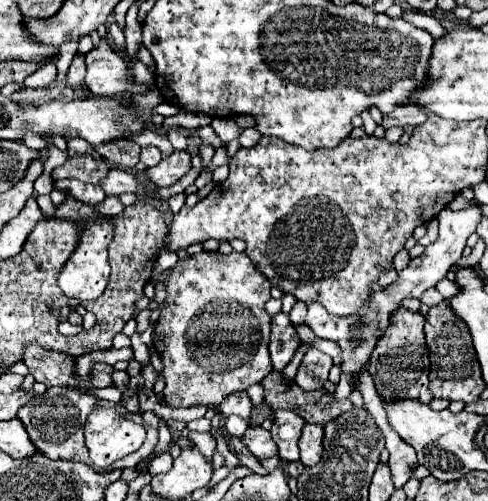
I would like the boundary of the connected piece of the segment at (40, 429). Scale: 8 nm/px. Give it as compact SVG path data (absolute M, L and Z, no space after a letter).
M51 387L43 395L35 395L25 407L19 409L17 417L23 421L27 433L31 435L31 443L51 459L67 459L67 461L81 461L91 467L95 467L89 459L89 449L85 447L83 439L83 425L87 421L87 415L91 409L97 407L117 407L115 403L101 401L95 395L87 395L81 391L75 391L71 387Z

